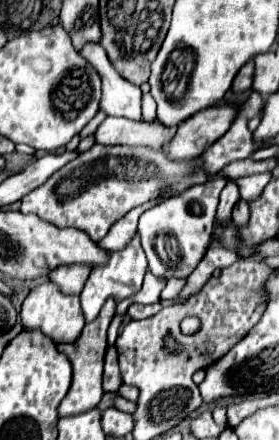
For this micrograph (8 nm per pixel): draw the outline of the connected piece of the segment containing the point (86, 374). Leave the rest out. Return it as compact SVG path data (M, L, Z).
M114 300L106 302L106 308L102 308L102 312L98 314L98 320L90 322L84 326L82 334L70 342L70 344L58 344L58 352L66 354L70 364L72 364L72 386L68 390L68 394L64 396L64 400L58 406L58 416L72 416L72 414L82 414L86 410L92 410L98 406L98 402L104 396L102 390L102 364L104 364L104 352L106 352L106 330L108 324L114 316L116 304Z

